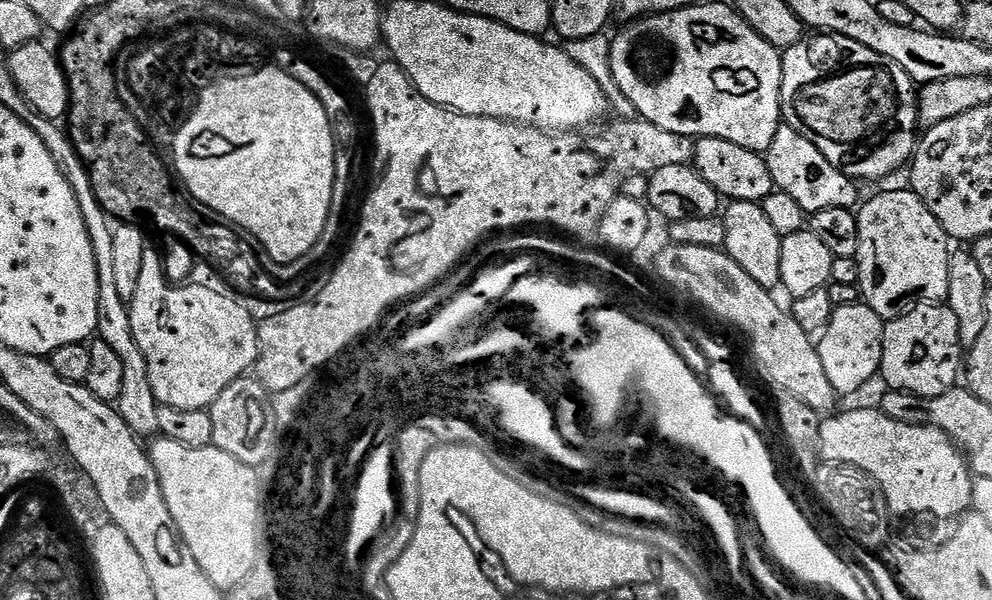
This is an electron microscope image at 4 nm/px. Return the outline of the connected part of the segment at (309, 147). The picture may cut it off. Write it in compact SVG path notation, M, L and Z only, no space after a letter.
M283 67L276 72L264 72L264 76L252 76L252 80L232 80L229 84L219 84L216 88L208 88L208 92L204 92L204 100L200 100L200 112L196 112L192 124L188 124L188 128L184 128L184 133L180 136L180 144L176 144L176 156L180 156L180 164L174 169L174 172L179 183L186 189L187 195L195 203L209 208L213 212L226 214L226 218L230 218L242 230L248 230L250 235L258 238L258 242L263 248L263 255L273 265L288 264L284 266L292 266L303 261L307 257L304 255L323 238L324 227L328 224L328 215L334 211L332 202L334 178L336 177L334 134L330 126L330 118L326 114L322 102L318 102L315 94L306 90L306 86L302 86L302 82L295 80Z

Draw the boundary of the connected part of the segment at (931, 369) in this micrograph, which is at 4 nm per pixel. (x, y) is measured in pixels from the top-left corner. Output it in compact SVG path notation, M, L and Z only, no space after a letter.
M925 302L917 304L909 312L898 318L887 321L882 338L882 362L879 375L884 376L887 387L893 392L903 392L921 400L932 400L938 394L946 394L957 387L962 376L962 365L966 360L966 349L960 343L958 334L958 318L954 318L954 310L950 310L944 302Z

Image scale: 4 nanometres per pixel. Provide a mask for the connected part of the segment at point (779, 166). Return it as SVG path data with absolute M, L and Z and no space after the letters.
M782 126L778 134L774 134L774 142L770 142L766 159L773 185L779 191L790 194L790 198L795 198L805 214L818 210L855 209L857 207L857 181L850 176L844 176L842 170L838 170L838 166L831 164L826 154L822 154L822 150L818 150L818 146L810 142L810 138L802 138L798 130Z

